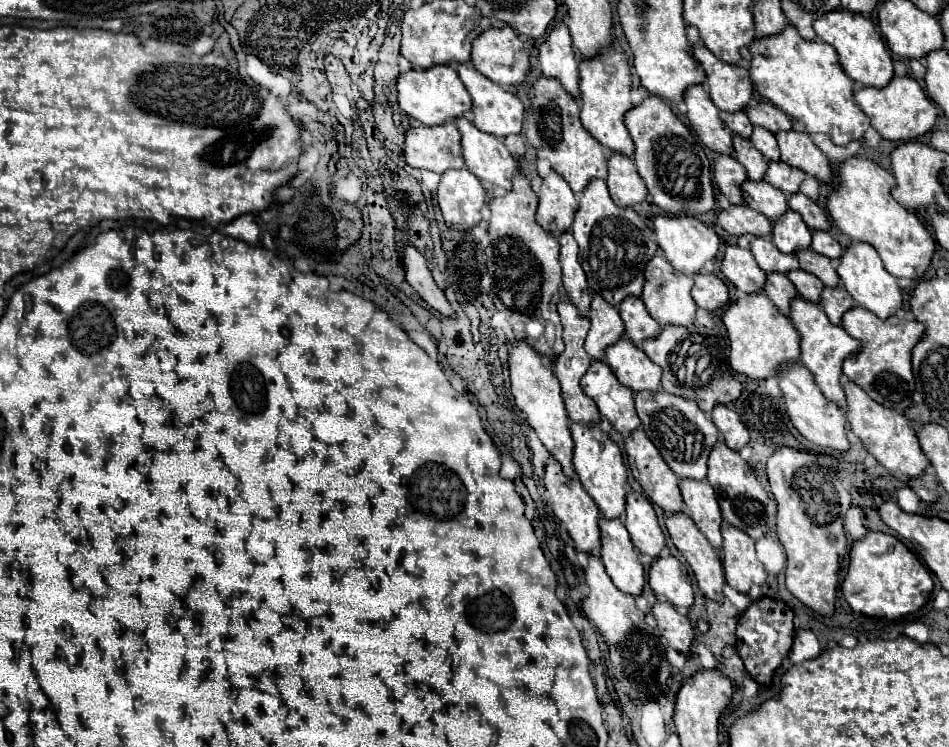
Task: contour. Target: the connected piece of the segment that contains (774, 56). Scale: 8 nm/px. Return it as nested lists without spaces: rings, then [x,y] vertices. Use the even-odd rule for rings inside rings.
[[[788,24],[784,32],[774,38],[754,40],[750,52],[750,76],[764,100],[784,110],[790,118],[804,122],[810,134],[828,134],[838,146],[862,138],[864,130],[870,126],[870,118],[856,106],[854,80],[844,74],[832,46],[824,42],[808,42]]]

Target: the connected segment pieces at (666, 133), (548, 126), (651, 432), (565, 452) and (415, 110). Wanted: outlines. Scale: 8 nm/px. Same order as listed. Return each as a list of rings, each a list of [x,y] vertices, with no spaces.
[[[648,96],[640,106],[626,114],[626,128],[636,144],[634,164],[642,176],[652,202],[670,216],[698,216],[714,210],[714,190],[710,176],[710,162],[704,146],[670,110],[670,106],[658,98]]]
[[[540,76],[532,88],[532,108],[530,114],[538,124],[538,134],[542,138],[542,146],[538,150],[538,158],[546,158],[552,164],[552,170],[564,176],[564,180],[570,184],[572,192],[578,194],[586,188],[586,184],[592,178],[606,178],[606,156],[604,148],[596,138],[592,138],[580,118],[578,118],[578,102],[572,100],[560,82]]]
[[[638,392],[636,394],[636,414],[642,420],[642,428],[660,450],[664,462],[678,478],[704,480],[706,478],[706,462],[712,446],[718,442],[718,428],[714,422],[696,406],[692,400],[684,400],[680,396],[660,392]]]
[[[520,342],[510,344],[510,390],[514,394],[516,406],[528,414],[528,424],[534,428],[546,450],[554,460],[560,462],[564,474],[568,478],[574,478],[576,472],[572,468],[572,450],[574,442],[570,436],[570,418],[564,410],[564,400],[560,394],[560,384],[558,378],[552,372],[550,362],[540,356],[536,350],[530,346],[524,346]]]
[[[432,66],[428,70],[410,70],[400,74],[398,104],[408,116],[416,118],[424,126],[440,126],[448,120],[464,116],[466,110],[472,108],[472,98],[452,66]]]

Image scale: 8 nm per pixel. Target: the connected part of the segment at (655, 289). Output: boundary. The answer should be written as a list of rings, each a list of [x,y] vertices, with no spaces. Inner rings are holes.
[[[656,254],[644,272],[646,280],[644,280],[644,290],[642,290],[642,302],[646,304],[646,310],[650,312],[650,316],[664,328],[664,326],[692,326],[694,318],[696,318],[696,302],[690,296],[690,288],[694,284],[694,280],[686,274],[680,274],[676,270],[672,270],[672,264],[662,256]]]

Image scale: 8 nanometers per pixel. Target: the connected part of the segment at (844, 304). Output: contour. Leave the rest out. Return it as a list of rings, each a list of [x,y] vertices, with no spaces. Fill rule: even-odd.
[[[836,286],[836,288],[824,288],[824,292],[822,292],[822,304],[820,306],[826,312],[826,316],[830,318],[830,322],[840,326],[842,314],[846,310],[854,308],[856,302],[850,298],[850,294],[844,290],[844,286]]]

